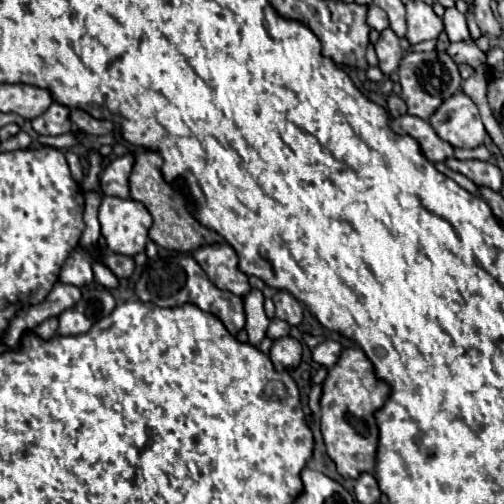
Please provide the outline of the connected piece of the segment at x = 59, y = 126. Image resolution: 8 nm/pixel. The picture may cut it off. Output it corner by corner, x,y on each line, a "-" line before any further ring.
52,103
40,117
32,119
32,127
40,135
62,135
72,131
72,123
68,119
70,109
58,103

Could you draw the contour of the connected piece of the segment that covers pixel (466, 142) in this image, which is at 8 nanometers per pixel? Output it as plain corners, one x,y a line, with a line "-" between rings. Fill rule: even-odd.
458,91
446,99
430,117
430,125
452,147
474,149
484,145
486,139
478,107
464,91

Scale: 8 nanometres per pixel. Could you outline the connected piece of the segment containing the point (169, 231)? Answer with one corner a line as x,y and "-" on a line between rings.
138,151
134,155
134,159
136,159
136,163
134,163
134,169
130,175
130,197
134,201
144,203
146,209
152,213
154,225
150,229
150,239
156,245
160,245
164,249
174,249
174,251
194,251
202,245
224,241
216,231
200,225
192,217
192,213
188,211
186,201
184,201
184,193
180,189
176,191
174,185
170,185
162,179
162,171
160,171
162,169
162,157
156,151

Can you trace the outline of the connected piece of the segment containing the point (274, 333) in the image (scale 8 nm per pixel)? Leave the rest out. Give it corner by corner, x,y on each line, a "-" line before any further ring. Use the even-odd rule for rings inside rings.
272,319
270,325
268,325
266,335
268,335
272,341
276,341
276,339
280,339
280,337
286,337
286,335
288,335
288,323
284,323
284,321
280,321
280,319

